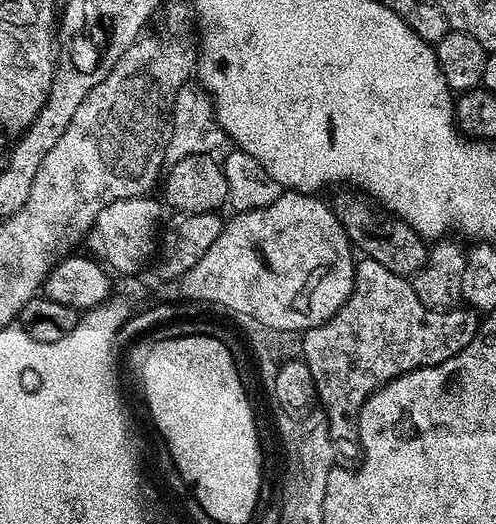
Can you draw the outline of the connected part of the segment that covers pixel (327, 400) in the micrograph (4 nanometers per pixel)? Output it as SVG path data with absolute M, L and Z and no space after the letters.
M360 257L355 264L355 279L351 294L345 304L325 324L306 331L302 335L304 363L311 373L318 405L327 415L329 436L340 463L355 464L360 461L359 413L365 400L381 389L386 382L400 378L426 366L436 366L461 352L473 340L479 330L480 315L470 308L454 310L430 310L417 300L417 292L411 287L411 278L389 272L377 260Z

